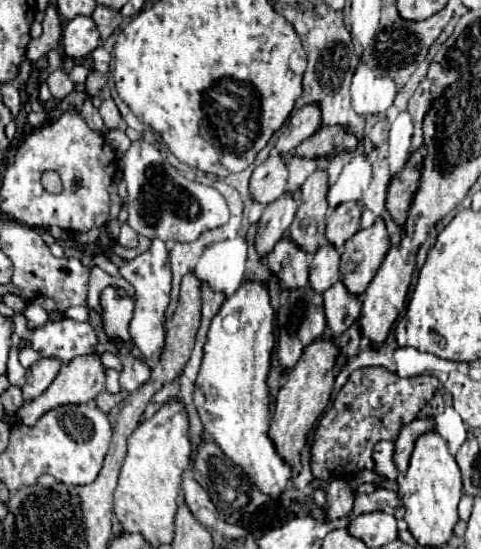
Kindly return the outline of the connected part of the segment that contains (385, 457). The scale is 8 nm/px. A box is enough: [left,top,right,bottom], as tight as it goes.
[374,441,398,479]

